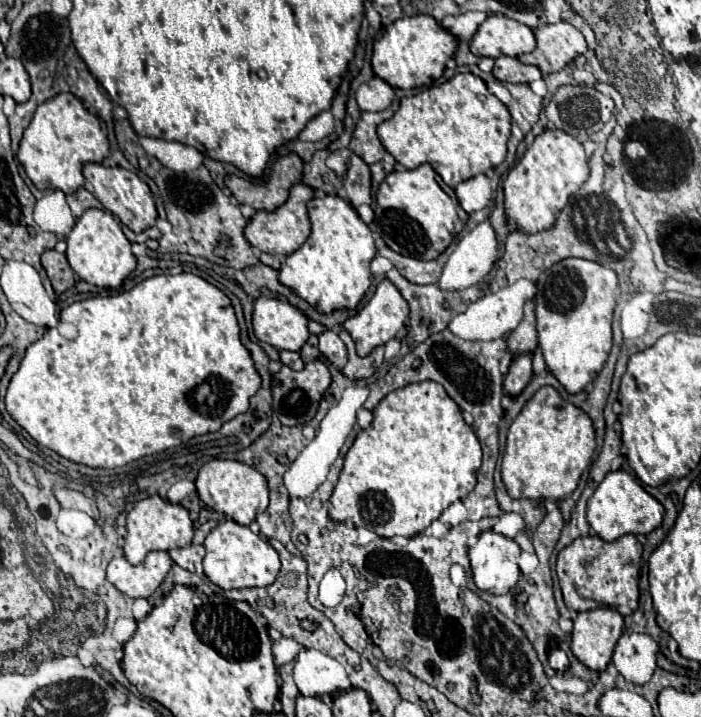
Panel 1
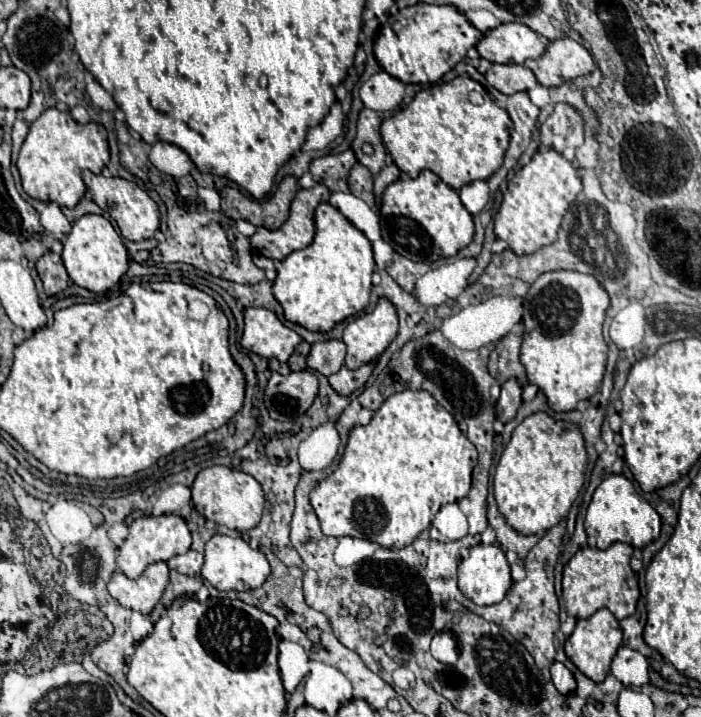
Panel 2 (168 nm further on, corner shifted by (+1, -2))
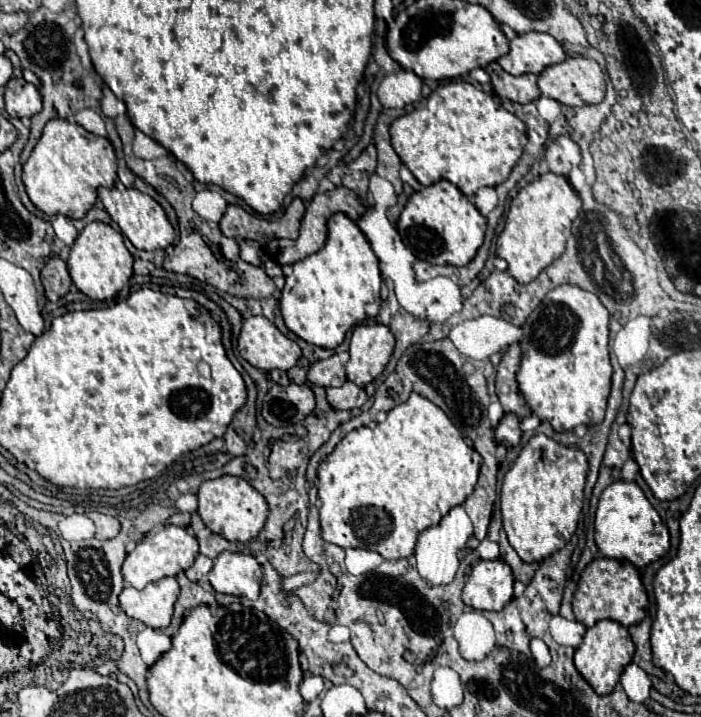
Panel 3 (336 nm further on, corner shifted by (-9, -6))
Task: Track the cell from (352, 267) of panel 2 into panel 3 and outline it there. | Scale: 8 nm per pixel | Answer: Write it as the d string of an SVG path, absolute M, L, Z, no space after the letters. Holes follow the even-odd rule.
M334 214L328 220L326 246L292 264L292 274L286 276L282 288L280 312L290 332L308 344L330 348L342 344L346 332L366 318L376 318L380 310L382 274L378 258L372 252L362 230L346 216Z

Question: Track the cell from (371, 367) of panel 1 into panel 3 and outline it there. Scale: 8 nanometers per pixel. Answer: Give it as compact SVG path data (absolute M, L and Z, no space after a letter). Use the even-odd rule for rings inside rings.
M346 382L340 388L328 388L326 398L334 410L354 410L364 406L368 400L364 388L356 386L354 382Z

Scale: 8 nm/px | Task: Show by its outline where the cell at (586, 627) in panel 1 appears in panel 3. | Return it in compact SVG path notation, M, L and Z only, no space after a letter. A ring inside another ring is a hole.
M600 620L584 634L584 642L574 654L574 666L582 674L582 678L594 688L594 692L606 696L618 684L618 678L622 670L632 662L632 656L634 656L634 642L628 634L628 628L624 628L614 620Z

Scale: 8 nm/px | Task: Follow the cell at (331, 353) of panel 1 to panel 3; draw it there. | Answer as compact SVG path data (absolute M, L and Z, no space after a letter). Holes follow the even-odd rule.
M338 352L328 360L314 362L308 370L308 382L322 388L342 386L346 382L346 362L348 362L348 352Z

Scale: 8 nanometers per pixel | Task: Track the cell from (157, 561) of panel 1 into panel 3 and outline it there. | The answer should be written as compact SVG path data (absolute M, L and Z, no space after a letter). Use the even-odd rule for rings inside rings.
M162 578L158 582L150 582L144 590L126 586L118 596L118 600L120 600L120 608L130 618L136 618L146 626L158 630L170 624L178 594L180 594L180 586L176 578Z

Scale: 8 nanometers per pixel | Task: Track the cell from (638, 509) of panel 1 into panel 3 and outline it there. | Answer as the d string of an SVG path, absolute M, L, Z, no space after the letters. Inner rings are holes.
M612 482L598 500L598 510L594 518L596 546L606 558L614 558L618 562L630 562L636 568L644 568L650 562L664 556L670 548L668 528L660 520L654 506L648 502L644 492L634 482Z

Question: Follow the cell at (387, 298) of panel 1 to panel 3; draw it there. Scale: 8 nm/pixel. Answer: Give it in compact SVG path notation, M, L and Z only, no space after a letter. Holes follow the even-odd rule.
M372 324L358 326L350 340L350 360L346 364L346 378L358 386L376 380L386 368L394 350L394 334L388 326Z

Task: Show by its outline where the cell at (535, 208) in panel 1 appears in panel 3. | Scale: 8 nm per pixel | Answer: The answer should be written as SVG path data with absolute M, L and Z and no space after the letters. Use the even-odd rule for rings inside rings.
M544 174L522 188L510 204L506 216L506 226L496 242L496 254L506 260L508 274L518 284L528 284L538 278L538 274L562 256L566 248L566 238L570 226L582 208L582 200L572 190L570 182L558 174Z

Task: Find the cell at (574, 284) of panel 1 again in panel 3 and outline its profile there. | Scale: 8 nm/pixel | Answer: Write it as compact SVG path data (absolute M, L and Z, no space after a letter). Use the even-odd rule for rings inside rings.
M566 284L550 290L550 294L544 296L540 306L528 316L522 328L522 360L516 372L518 390L524 396L530 412L542 422L548 422L556 432L568 432L580 424L594 426L600 424L604 418L612 378L608 356L608 320L610 314L596 294Z

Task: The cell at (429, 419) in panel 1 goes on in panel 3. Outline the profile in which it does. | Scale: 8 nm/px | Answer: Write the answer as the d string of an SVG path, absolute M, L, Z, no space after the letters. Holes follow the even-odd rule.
M410 394L404 404L388 412L384 422L352 430L332 454L318 462L322 538L340 548L374 550L386 560L406 558L412 554L422 530L436 526L452 506L462 504L472 494L480 466L482 456L466 446L460 430L446 418L444 410L420 394Z

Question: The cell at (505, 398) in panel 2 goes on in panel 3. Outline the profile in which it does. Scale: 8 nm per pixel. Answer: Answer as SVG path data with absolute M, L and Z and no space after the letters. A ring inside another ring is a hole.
M506 414L502 418L502 422L494 428L494 442L496 444L504 444L506 448L514 448L520 444L520 422L518 418L514 418L514 414Z

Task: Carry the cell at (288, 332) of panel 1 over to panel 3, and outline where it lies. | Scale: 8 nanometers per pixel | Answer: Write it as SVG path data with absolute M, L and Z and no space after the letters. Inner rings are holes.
M250 316L244 320L238 338L238 352L262 372L270 372L274 368L290 370L302 356L298 344L286 338L264 316Z

